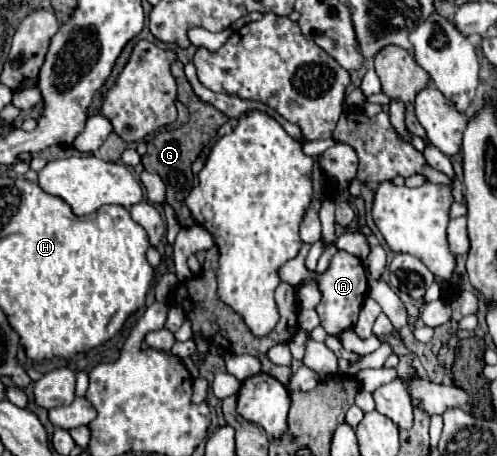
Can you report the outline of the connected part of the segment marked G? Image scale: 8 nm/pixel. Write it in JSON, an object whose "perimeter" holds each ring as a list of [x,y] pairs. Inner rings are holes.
{"perimeter":[[[174,62],[172,64],[172,76],[176,78],[178,82],[178,100],[184,102],[190,110],[190,122],[184,124],[182,128],[178,130],[160,130],[154,138],[148,140],[148,152],[146,156],[142,158],[142,164],[148,172],[154,172],[158,174],[164,184],[166,184],[166,196],[168,196],[168,204],[176,210],[176,214],[184,212],[184,198],[190,194],[190,190],[194,188],[194,174],[192,174],[192,162],[200,156],[204,144],[210,142],[210,138],[214,136],[214,132],[228,120],[218,108],[214,108],[212,104],[206,104],[202,102],[194,90],[190,88],[190,82],[186,80],[184,76],[184,66],[182,62]],[[212,132],[212,136],[210,136]]]}

